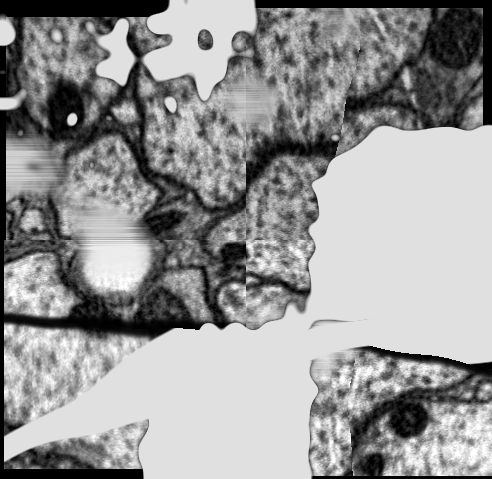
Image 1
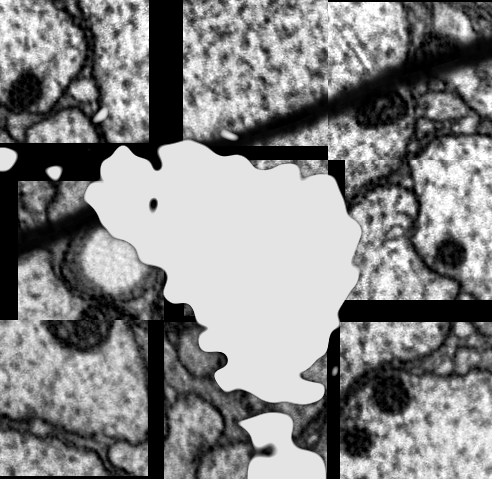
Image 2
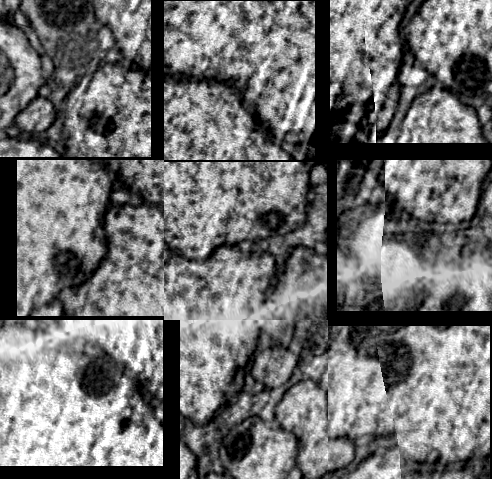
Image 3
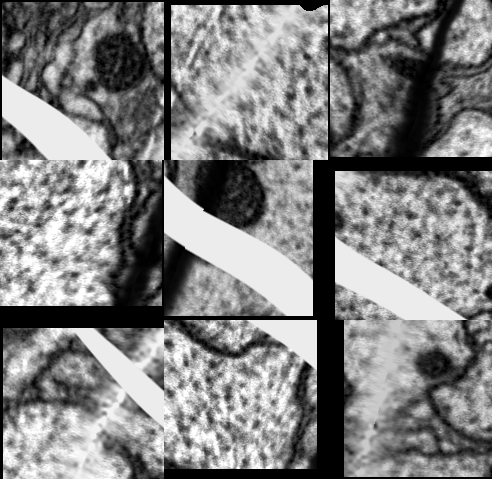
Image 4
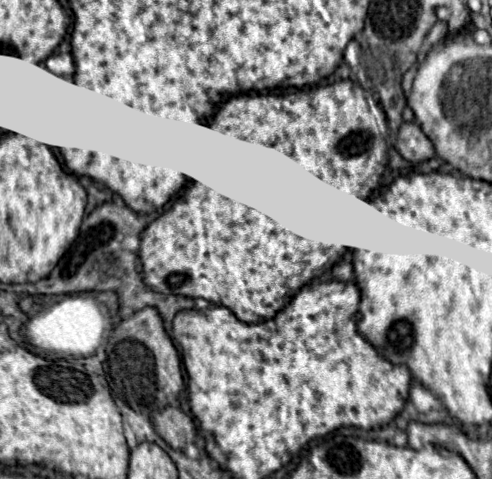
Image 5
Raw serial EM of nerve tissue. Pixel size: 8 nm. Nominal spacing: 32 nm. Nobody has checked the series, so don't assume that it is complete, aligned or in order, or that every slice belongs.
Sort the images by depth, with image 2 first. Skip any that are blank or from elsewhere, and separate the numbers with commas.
2, 4, 1, 5, 3

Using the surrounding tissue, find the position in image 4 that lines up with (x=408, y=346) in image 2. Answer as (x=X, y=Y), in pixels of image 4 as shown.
(x=485, y=428)

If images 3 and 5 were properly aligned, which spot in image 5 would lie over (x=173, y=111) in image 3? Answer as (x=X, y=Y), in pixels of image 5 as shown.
(x=283, y=124)

